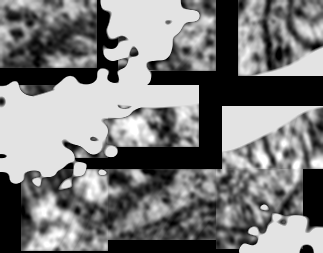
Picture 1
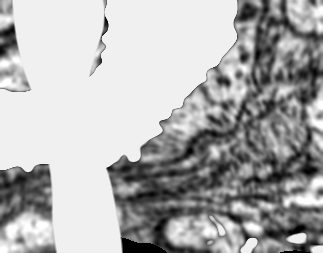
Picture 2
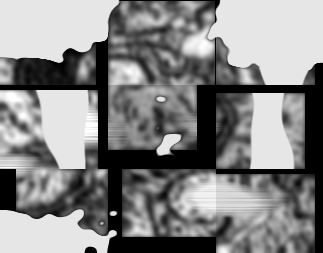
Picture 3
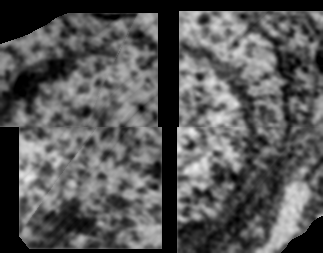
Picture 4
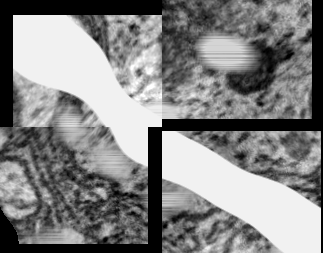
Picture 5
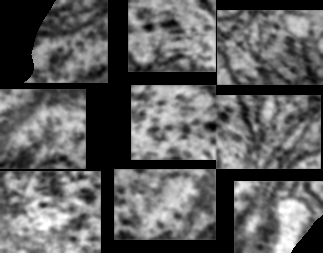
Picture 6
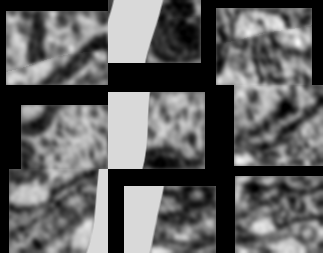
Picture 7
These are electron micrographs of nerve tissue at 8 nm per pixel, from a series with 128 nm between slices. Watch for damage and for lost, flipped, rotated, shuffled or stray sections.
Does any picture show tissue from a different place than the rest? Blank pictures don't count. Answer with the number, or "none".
none

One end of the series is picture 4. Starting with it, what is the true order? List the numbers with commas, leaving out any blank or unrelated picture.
4, 6, 1, 5, 3, 2, 7

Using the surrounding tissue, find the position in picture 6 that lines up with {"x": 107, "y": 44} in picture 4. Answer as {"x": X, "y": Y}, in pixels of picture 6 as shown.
{"x": 91, "y": 52}

